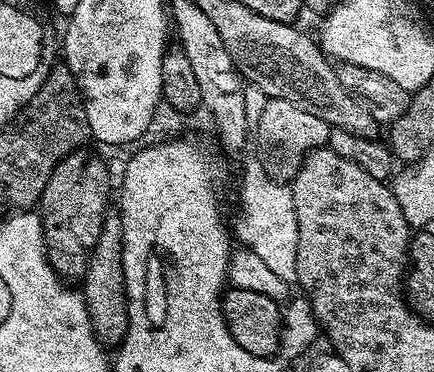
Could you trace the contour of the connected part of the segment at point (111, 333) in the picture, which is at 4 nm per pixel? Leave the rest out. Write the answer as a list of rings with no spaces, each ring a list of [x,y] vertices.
[[[107,211],[104,226],[100,226],[100,238],[96,238],[96,246],[90,255],[85,277],[80,284],[80,291],[86,300],[88,318],[92,322],[95,338],[107,349],[117,349],[128,330],[122,217],[117,211]]]

